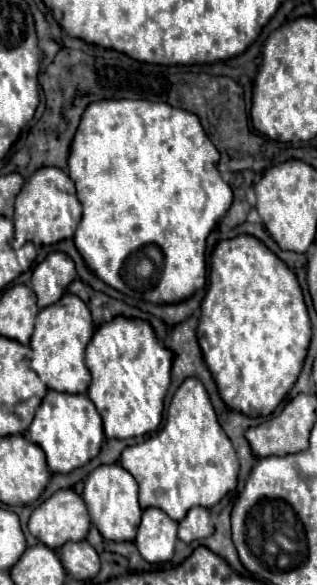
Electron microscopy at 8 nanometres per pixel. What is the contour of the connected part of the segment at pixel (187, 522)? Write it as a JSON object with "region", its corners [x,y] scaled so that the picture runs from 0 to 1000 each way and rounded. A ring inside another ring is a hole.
{"region":[[[609,867],[584,880],[584,887],[565,891],[565,921],[577,928],[603,928],[603,925],[666,918],[672,908],[678,908],[678,897],[672,897],[666,877],[647,867]]]}

